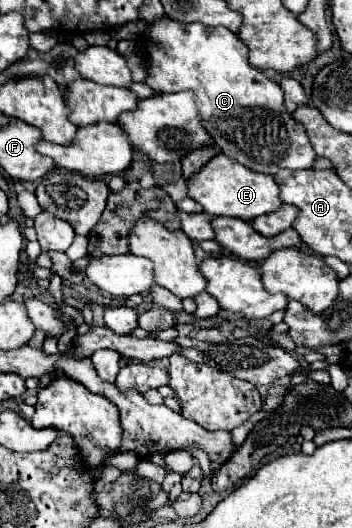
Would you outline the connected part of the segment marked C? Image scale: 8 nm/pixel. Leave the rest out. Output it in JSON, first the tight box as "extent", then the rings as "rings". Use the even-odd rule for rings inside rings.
{"extent":[142,17,316,175],"rings":[[[170,17],[156,19],[152,27],[144,33],[142,45],[146,45],[148,51],[148,77],[146,83],[156,93],[168,93],[168,91],[182,91],[190,89],[196,93],[198,111],[204,119],[206,131],[212,135],[214,143],[232,159],[246,165],[252,171],[258,173],[270,173],[276,175],[280,169],[310,169],[316,161],[316,151],[302,127],[302,123],[294,121],[290,113],[284,109],[284,91],[282,87],[268,79],[260,69],[252,67],[248,63],[248,47],[242,43],[242,39],[228,31],[226,27],[206,27],[202,23],[178,23]]]}

